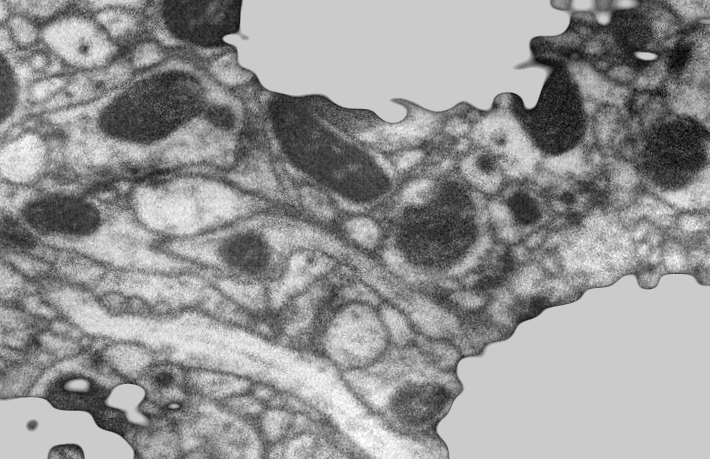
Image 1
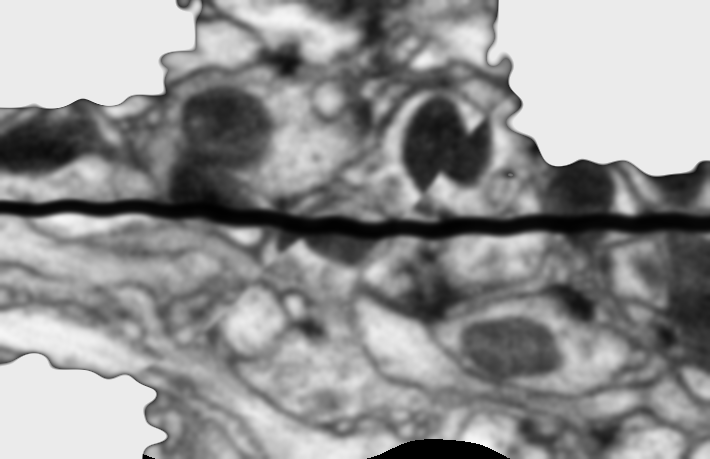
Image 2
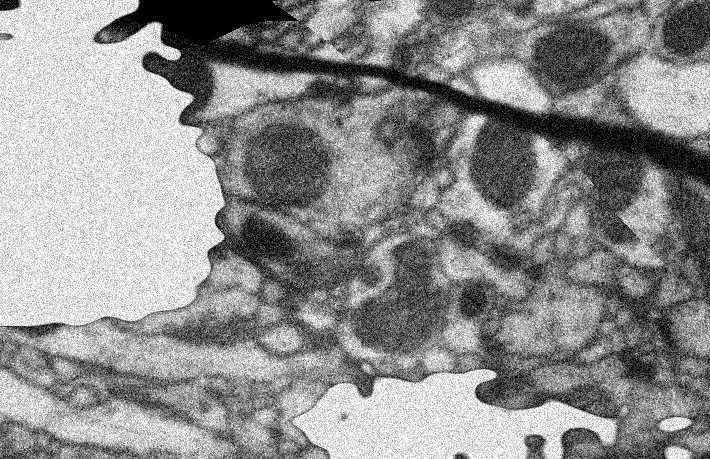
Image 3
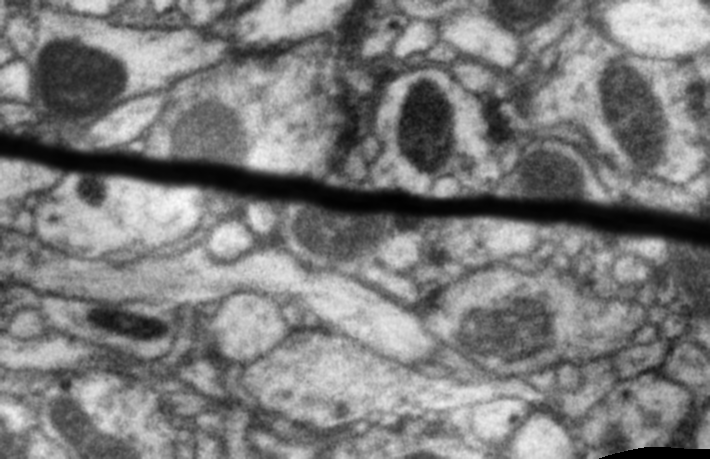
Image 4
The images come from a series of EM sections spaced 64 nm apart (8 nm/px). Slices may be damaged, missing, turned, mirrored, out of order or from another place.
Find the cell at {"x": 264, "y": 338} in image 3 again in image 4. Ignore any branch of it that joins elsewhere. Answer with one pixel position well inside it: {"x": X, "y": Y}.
{"x": 230, "y": 239}

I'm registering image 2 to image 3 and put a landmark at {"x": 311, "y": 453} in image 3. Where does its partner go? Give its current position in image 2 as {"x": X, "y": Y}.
{"x": 247, "y": 362}

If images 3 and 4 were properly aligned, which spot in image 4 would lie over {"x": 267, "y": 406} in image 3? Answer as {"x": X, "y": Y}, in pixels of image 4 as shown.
{"x": 207, "y": 327}

